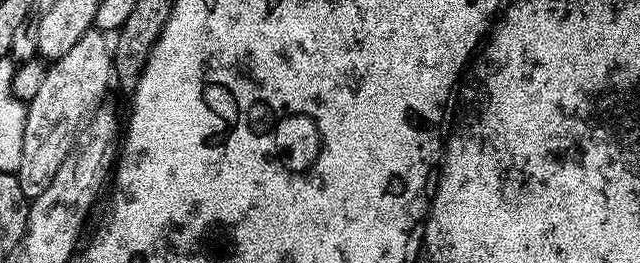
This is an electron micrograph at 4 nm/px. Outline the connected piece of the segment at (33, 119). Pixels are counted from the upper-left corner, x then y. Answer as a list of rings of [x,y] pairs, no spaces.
[[[97,29],[86,31],[64,53],[64,57],[53,60],[49,64],[46,76],[38,83],[34,96],[25,104],[26,119],[23,121],[23,148],[20,152],[20,165],[17,169],[18,184],[27,200],[32,200],[48,185],[48,181],[54,175],[55,169],[62,161],[62,156],[71,142],[72,136],[79,130],[80,124],[99,106],[102,93],[112,80],[112,43],[107,32]]]

